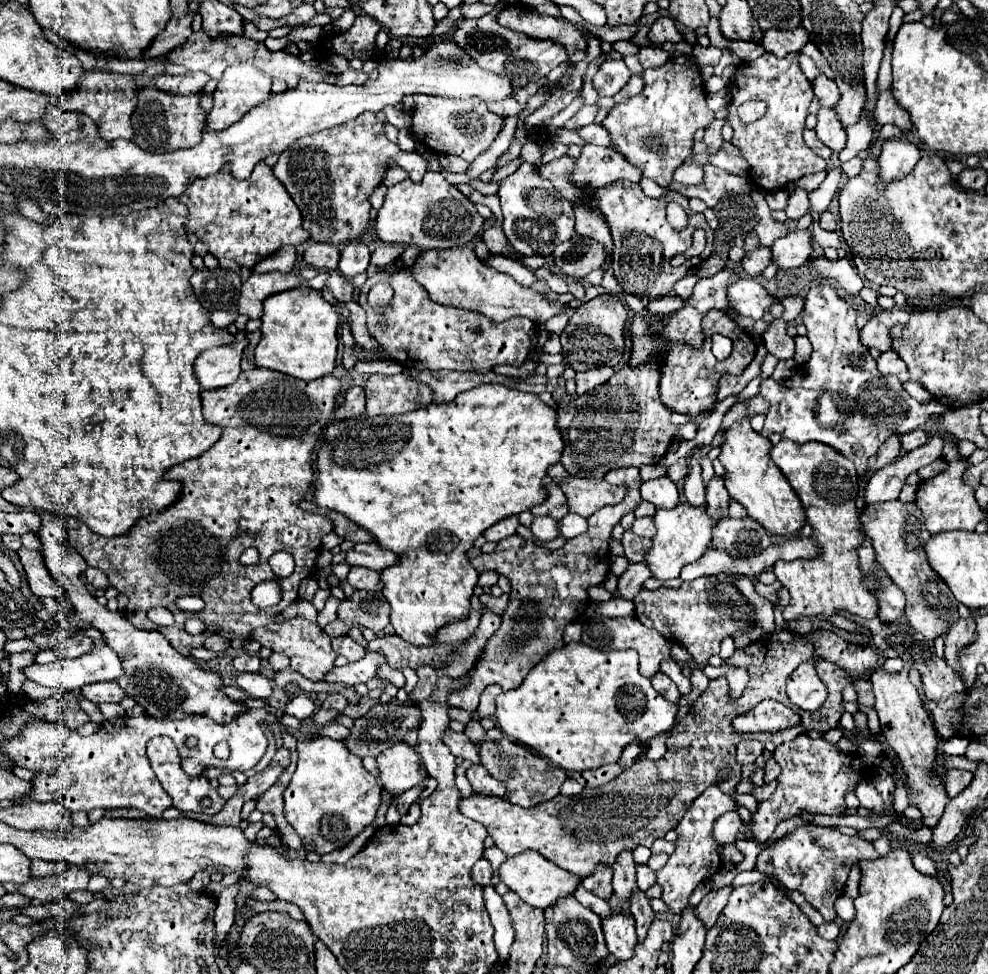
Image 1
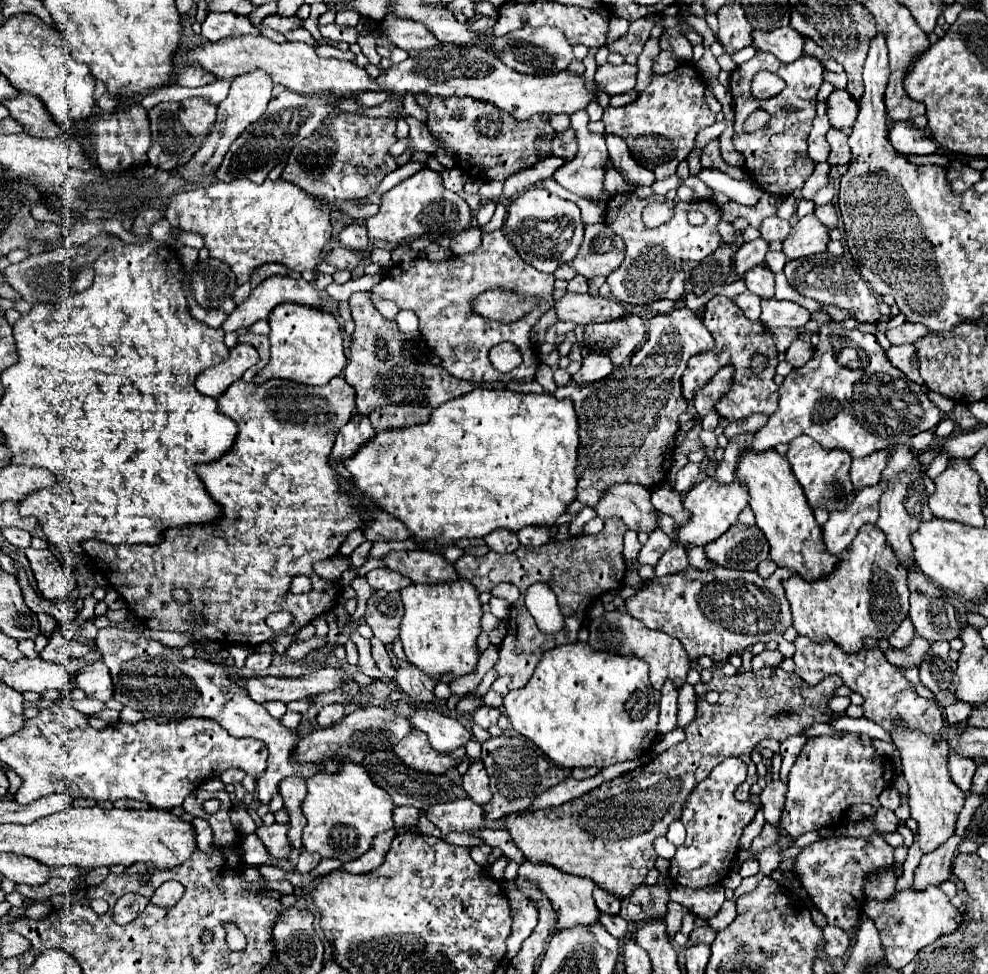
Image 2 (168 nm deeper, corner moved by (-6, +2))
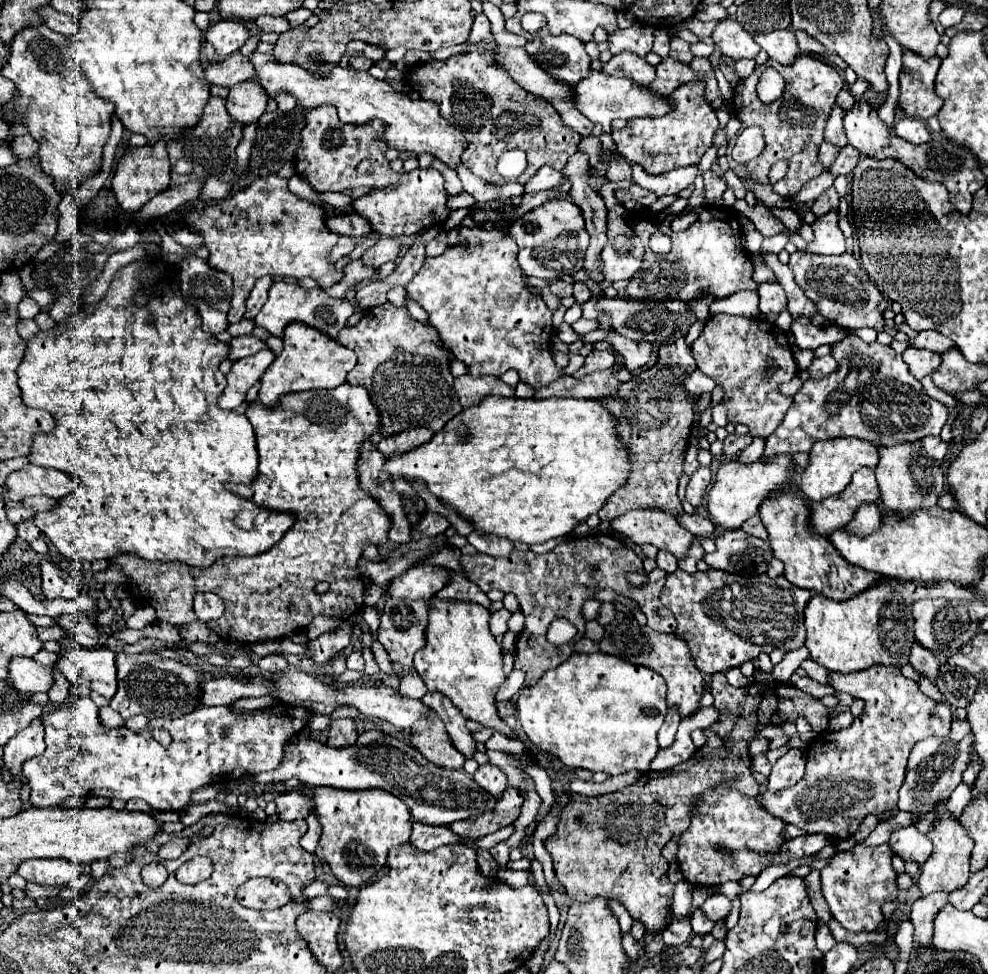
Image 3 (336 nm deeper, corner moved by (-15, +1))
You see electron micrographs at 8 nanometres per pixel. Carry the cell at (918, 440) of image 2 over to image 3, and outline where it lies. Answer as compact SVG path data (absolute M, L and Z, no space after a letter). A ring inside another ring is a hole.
M933 435L923 437L923 449L925 449L935 461L943 461L945 455L947 455L947 443L941 441L941 437L933 437Z

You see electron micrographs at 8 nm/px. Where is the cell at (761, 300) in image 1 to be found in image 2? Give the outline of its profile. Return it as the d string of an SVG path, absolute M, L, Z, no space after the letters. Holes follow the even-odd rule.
M762 298L762 316L760 318L768 328L774 328L774 326L802 328L810 320L810 312L790 300Z

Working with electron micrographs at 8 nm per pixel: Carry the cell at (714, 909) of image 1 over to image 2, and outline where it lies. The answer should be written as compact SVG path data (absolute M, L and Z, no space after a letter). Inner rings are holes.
M704 924L704 926L698 926L692 930L690 934L690 942L688 944L696 944L696 942L704 942L704 944L712 944L716 938L716 930L710 926L710 924Z

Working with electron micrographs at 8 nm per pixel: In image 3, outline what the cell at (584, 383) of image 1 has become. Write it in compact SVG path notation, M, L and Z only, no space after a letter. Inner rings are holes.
M593 349L587 357L585 357L585 365L581 369L577 369L573 373L573 377L583 377L583 375L589 375L593 371L599 371L599 369L607 369L607 367L613 367L615 363L615 357L609 353L609 351L597 351Z

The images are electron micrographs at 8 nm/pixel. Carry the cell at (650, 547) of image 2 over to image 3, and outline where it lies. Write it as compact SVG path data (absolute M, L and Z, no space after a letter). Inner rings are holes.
M659 551L657 553L657 567L663 569L665 573L673 573L675 569L679 569L677 567L677 559L671 553L667 553L667 551Z

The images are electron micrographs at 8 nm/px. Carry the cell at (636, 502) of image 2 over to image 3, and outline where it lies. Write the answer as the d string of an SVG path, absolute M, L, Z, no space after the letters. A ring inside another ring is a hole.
M629 511L613 519L611 527L639 545L651 543L657 549L673 553L677 559L685 559L693 543L693 535L683 531L679 521L663 511Z

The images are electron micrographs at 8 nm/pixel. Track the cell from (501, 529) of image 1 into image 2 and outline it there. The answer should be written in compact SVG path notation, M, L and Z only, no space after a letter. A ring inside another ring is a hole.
M494 530L494 532L490 532L488 536L484 536L484 542L486 542L494 552L500 552L500 554L514 552L514 550L520 546L518 534L516 534L516 532L510 532L510 530Z

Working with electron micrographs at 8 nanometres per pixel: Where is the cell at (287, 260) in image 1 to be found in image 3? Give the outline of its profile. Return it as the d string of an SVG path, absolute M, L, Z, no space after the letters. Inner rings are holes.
M269 275L259 279L259 283L255 283L255 287L253 287L253 291L251 291L251 295L249 295L247 303L245 303L245 307L247 307L245 319L255 319L255 315L261 311L261 307L267 301L267 293L269 293L271 283L273 283L273 277L269 277Z

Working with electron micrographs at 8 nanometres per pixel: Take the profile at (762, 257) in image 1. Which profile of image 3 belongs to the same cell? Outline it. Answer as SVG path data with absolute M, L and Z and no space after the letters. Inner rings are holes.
M763 283L759 285L759 309L769 323L777 319L777 315L787 307L785 291L779 283Z

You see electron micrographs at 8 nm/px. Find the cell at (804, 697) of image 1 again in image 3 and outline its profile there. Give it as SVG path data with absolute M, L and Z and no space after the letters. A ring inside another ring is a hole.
M869 667L867 671L855 671L855 675L835 675L831 673L831 685L837 691L847 691L853 697L865 701L863 713L853 721L849 729L843 731L823 731L817 741L810 743L806 751L805 777L785 789L785 791L765 791L757 795L761 807L765 807L771 815L783 819L785 823L797 825L809 833L825 833L833 839L847 839L855 835L857 827L867 815L879 815L887 809L895 809L897 791L903 785L907 773L907 757L911 747L925 737L947 737L951 725L951 709L949 705L935 703L927 695L923 695L915 681L895 671L895 667Z

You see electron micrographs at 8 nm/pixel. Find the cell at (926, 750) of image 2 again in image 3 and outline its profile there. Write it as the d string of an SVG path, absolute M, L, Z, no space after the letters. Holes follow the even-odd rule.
M939 803L937 807L939 811L939 821L935 821L935 829L927 835L933 843L933 853L931 857L927 859L927 863L921 867L921 873L917 877L917 885L921 889L921 897L929 895L929 893L935 893L935 891L945 891L945 893L953 893L957 889L963 889L969 881L969 855L971 855L971 839L967 839L967 831L963 831L961 823L957 819L953 819L943 803Z

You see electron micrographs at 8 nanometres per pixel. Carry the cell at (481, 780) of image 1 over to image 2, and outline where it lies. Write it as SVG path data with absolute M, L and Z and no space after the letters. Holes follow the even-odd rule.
M482 762L470 764L468 772L462 778L462 788L476 804L484 806L490 802L492 790L490 790L490 780L488 780L488 774L486 774L486 768L482 766Z

